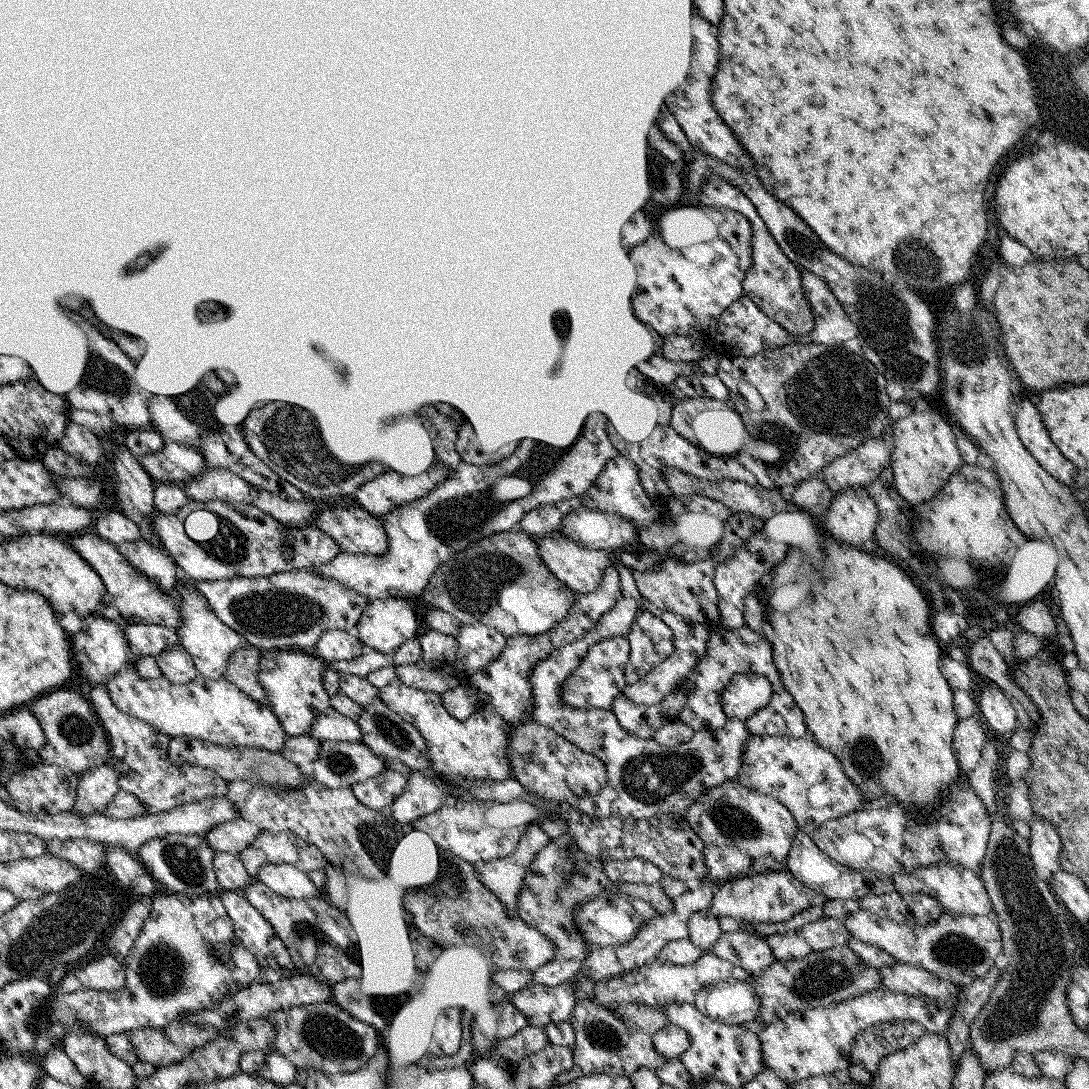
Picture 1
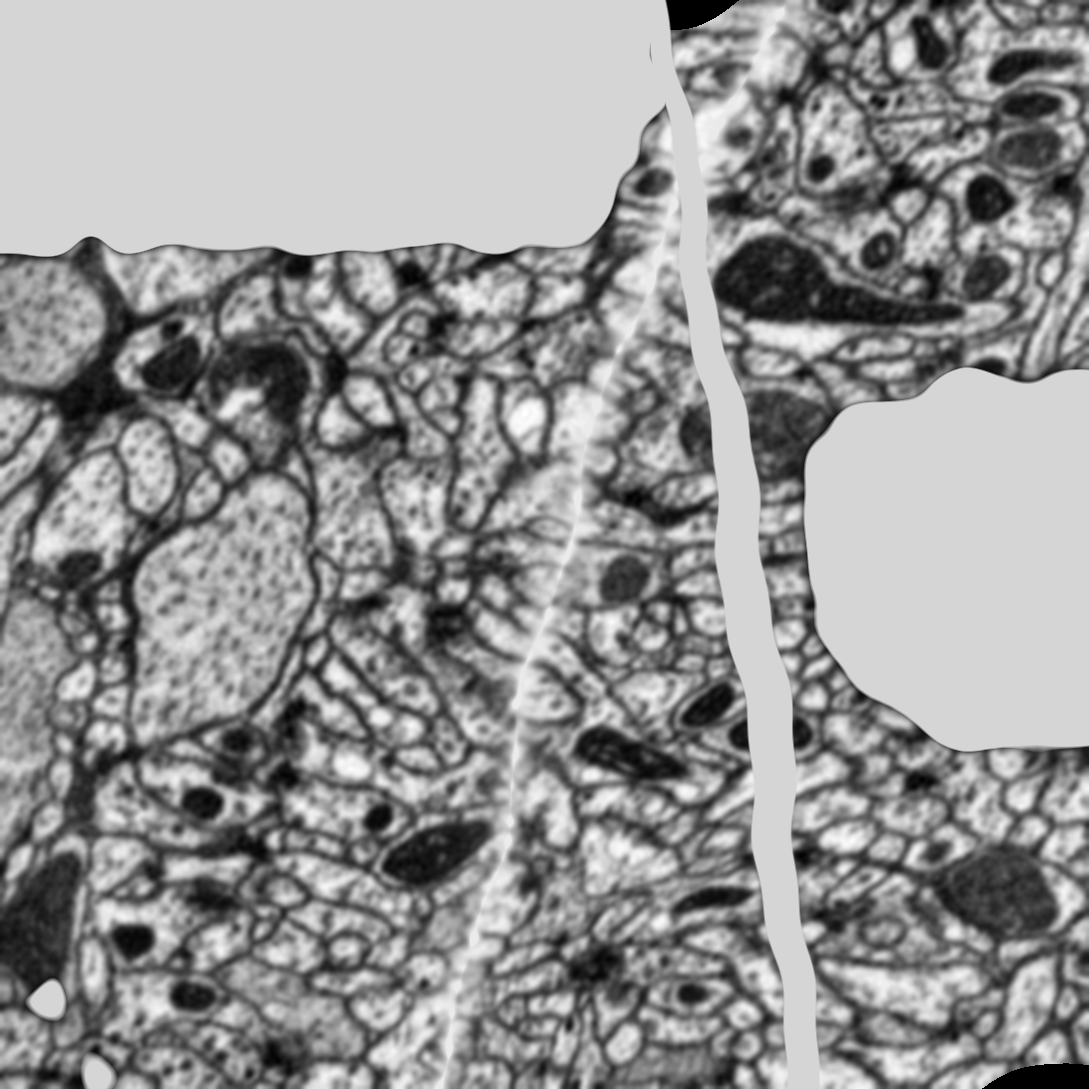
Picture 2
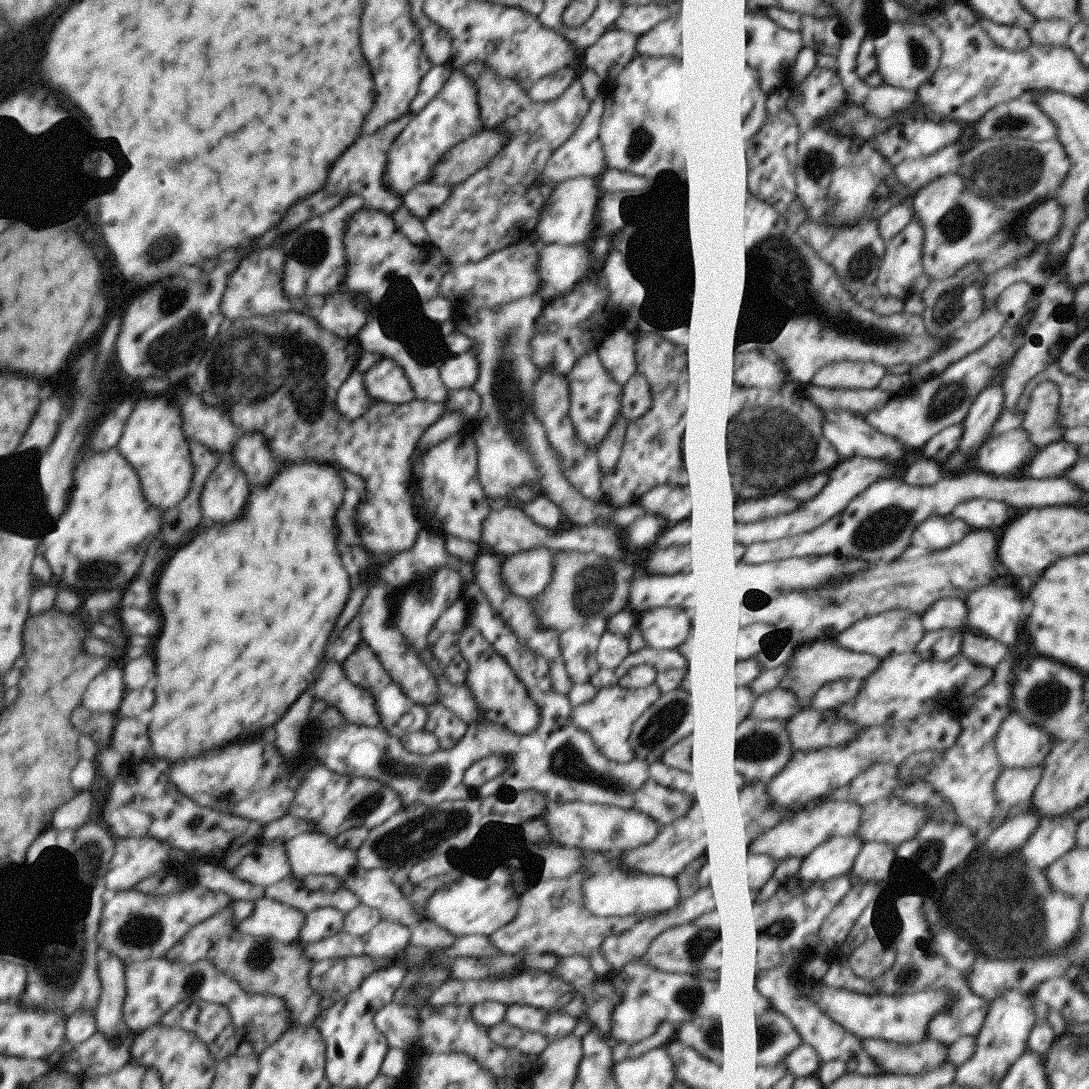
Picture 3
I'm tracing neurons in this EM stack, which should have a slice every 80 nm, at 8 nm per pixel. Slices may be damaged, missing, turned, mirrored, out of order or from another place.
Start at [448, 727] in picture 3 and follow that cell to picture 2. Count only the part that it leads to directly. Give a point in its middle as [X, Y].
[447, 740]

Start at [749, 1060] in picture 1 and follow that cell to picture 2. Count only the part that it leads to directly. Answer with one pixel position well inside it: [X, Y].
[404, 1084]

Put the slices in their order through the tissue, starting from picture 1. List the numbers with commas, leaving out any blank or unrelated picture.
1, 3, 2

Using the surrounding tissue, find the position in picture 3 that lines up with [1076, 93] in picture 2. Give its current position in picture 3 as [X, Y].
[1058, 111]

